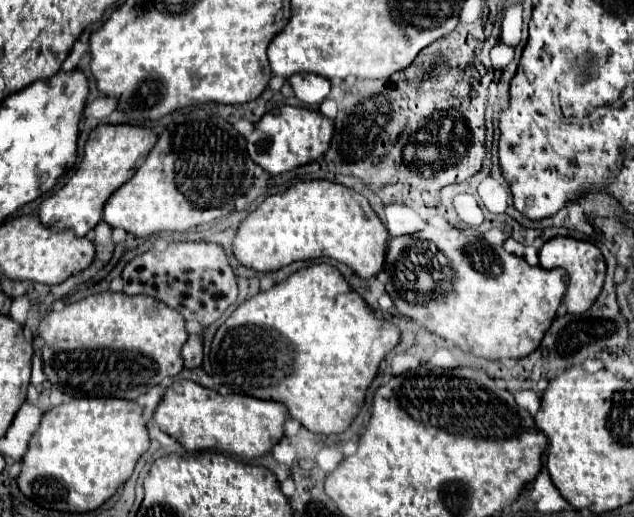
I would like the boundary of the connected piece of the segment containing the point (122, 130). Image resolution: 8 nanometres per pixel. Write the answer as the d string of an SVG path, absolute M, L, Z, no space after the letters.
M99 125L89 133L85 143L85 161L79 171L51 197L41 203L41 223L51 229L73 229L77 235L87 235L103 217L103 205L123 183L127 183L145 155L153 149L157 135L149 127L137 125Z

